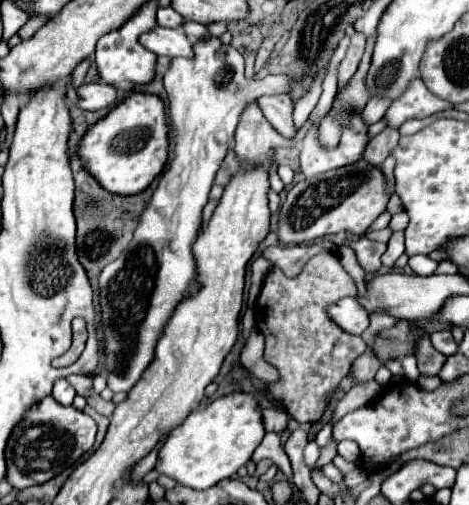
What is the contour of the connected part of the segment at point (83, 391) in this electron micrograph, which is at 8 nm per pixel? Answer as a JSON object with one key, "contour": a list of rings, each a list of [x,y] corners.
{"contour":[[[72,374],[72,376],[68,376],[66,380],[74,386],[76,394],[80,394],[80,396],[84,396],[84,398],[90,396],[90,390],[92,390],[92,378],[90,378],[90,376],[76,376],[76,374]]]}

